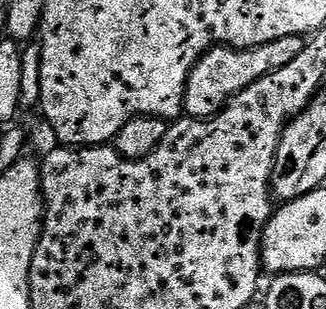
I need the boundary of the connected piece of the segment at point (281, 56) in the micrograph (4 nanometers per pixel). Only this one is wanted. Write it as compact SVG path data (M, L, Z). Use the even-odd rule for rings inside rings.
M290 36L277 38L277 42L269 42L256 48L210 48L195 63L189 74L183 99L184 113L193 120L207 120L216 116L230 102L231 97L245 90L245 86L253 86L253 82L265 78L265 74L273 74L281 70L281 66L289 66L289 62L293 62L293 58L297 58L297 54L301 54L306 45L307 40L304 37Z

